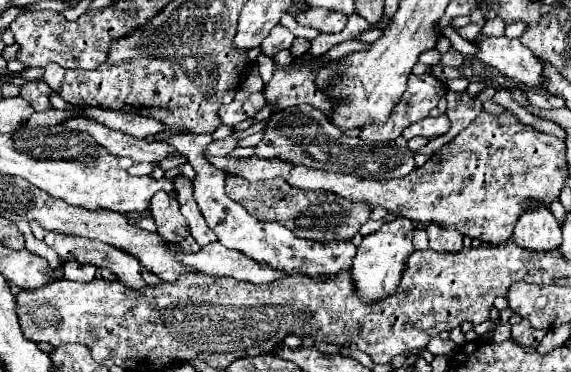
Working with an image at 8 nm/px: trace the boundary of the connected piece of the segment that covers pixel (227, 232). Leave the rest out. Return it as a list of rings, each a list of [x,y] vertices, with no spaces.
[[[181,134],[170,136],[166,142],[182,153],[191,165],[195,167],[195,201],[207,221],[207,225],[215,231],[219,243],[223,243],[227,249],[235,249],[257,261],[259,265],[269,265],[271,269],[285,271],[287,275],[305,275],[313,279],[327,279],[335,277],[341,271],[347,271],[353,257],[355,257],[355,245],[351,241],[305,241],[293,235],[283,225],[277,225],[277,221],[259,221],[251,217],[239,203],[231,201],[225,195],[225,177],[227,173],[221,173],[203,156],[203,149],[213,141],[211,135]]]

